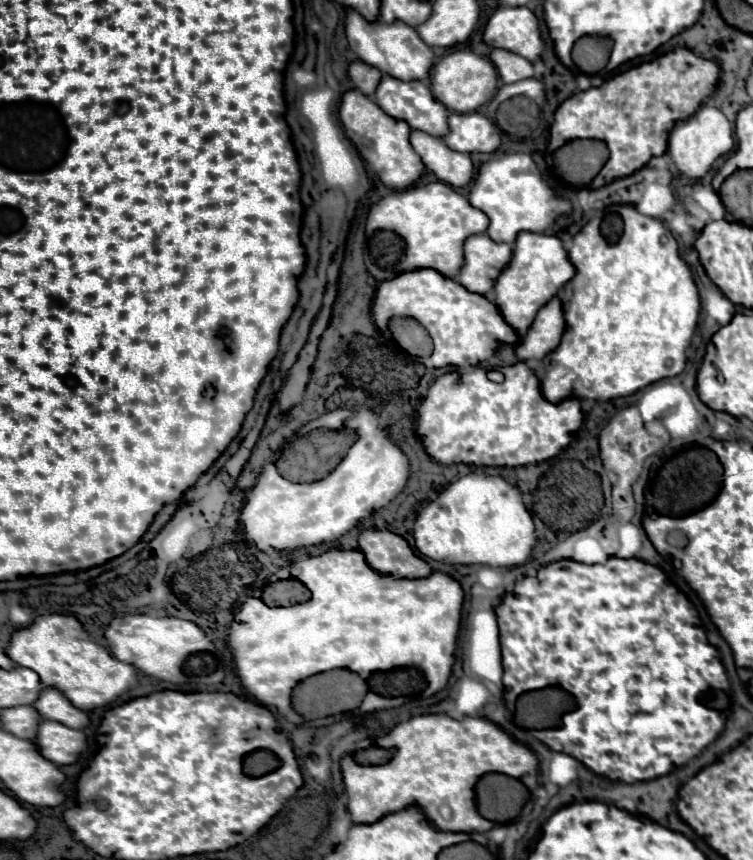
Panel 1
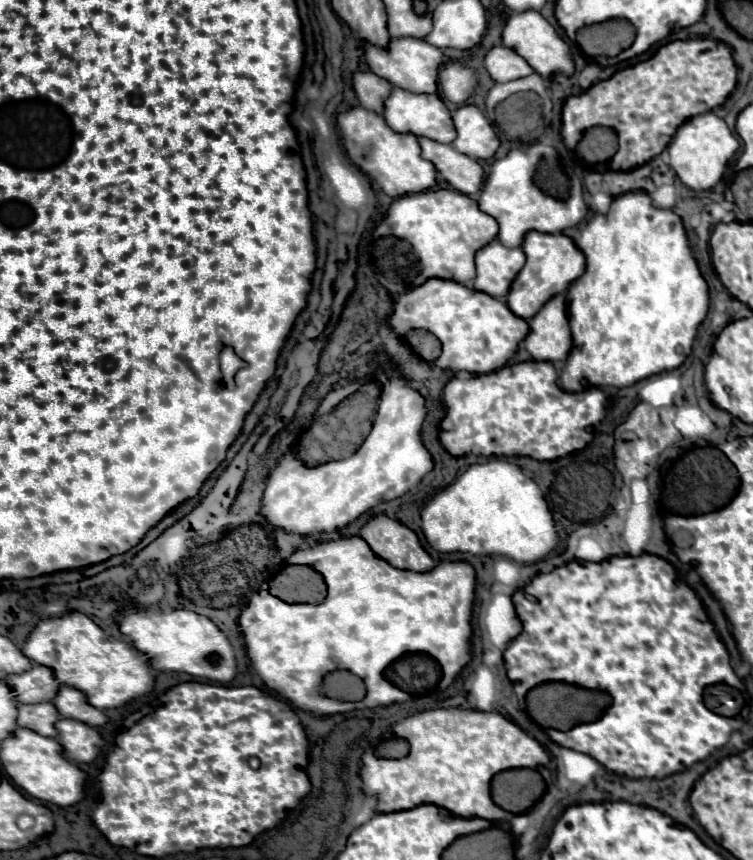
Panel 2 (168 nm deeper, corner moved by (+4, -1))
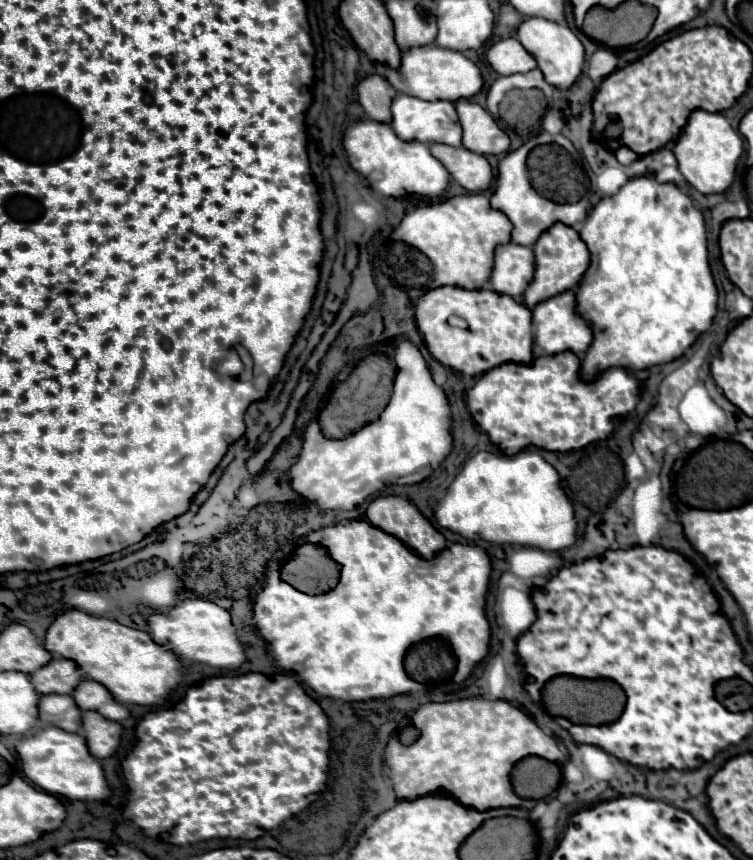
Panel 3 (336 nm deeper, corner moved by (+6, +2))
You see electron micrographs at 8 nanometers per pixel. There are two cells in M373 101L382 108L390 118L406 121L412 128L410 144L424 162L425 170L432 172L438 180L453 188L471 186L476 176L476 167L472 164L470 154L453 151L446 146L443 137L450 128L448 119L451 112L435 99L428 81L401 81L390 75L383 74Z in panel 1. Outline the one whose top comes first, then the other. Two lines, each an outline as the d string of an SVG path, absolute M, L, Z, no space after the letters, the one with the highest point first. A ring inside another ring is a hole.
M383 74L377 91L373 95L373 101L382 108L384 113L390 115L390 118L406 121L412 130L424 131L432 137L439 138L443 138L450 131L448 119L451 112L443 106L443 103L435 99L428 81L401 81Z
M411 131L410 144L424 162L425 170L453 188L471 186L476 167L470 154L453 151L443 138L432 137L424 131Z

